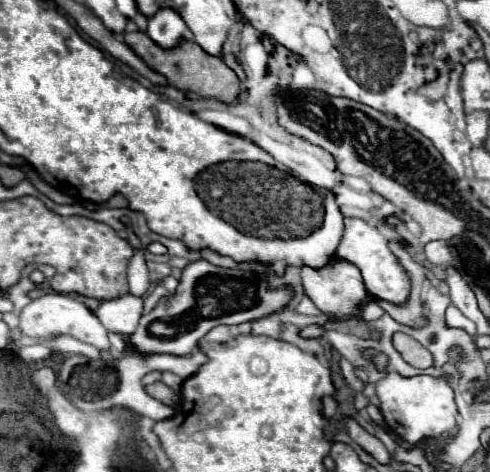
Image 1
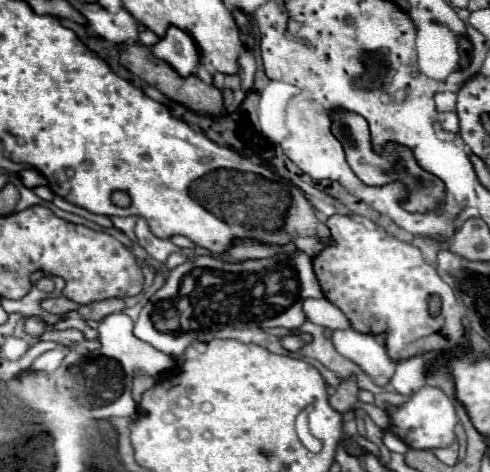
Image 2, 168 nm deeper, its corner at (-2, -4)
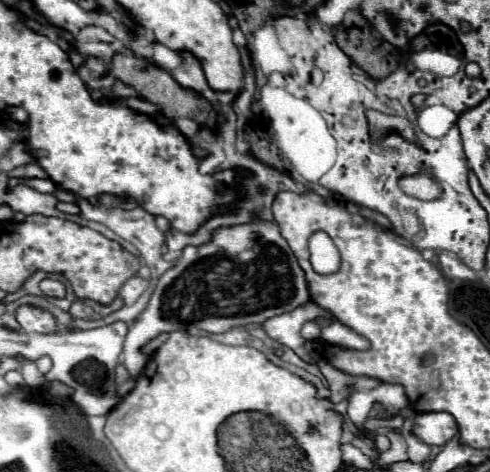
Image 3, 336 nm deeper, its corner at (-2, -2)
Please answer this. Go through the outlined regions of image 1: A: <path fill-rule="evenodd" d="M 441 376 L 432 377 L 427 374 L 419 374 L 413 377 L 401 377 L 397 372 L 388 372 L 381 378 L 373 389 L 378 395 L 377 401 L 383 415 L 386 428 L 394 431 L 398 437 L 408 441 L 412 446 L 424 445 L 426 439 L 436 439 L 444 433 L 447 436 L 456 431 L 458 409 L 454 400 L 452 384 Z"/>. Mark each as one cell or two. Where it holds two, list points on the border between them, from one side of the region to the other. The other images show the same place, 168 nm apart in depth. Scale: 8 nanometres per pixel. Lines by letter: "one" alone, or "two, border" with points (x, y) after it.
A: one

